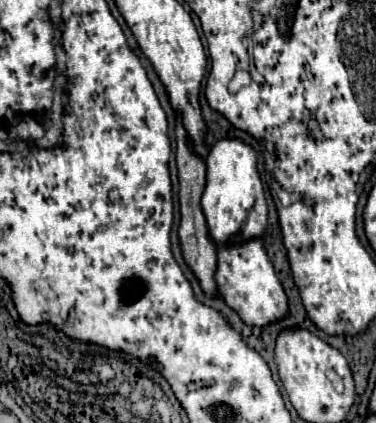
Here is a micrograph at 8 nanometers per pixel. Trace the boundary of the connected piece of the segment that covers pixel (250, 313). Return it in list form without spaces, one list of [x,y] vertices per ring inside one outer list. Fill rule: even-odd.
[[[252,239],[246,243],[226,245],[218,249],[216,283],[226,305],[232,307],[240,315],[240,319],[250,327],[266,327],[270,323],[282,321],[288,315],[286,293],[264,251],[262,239]]]

